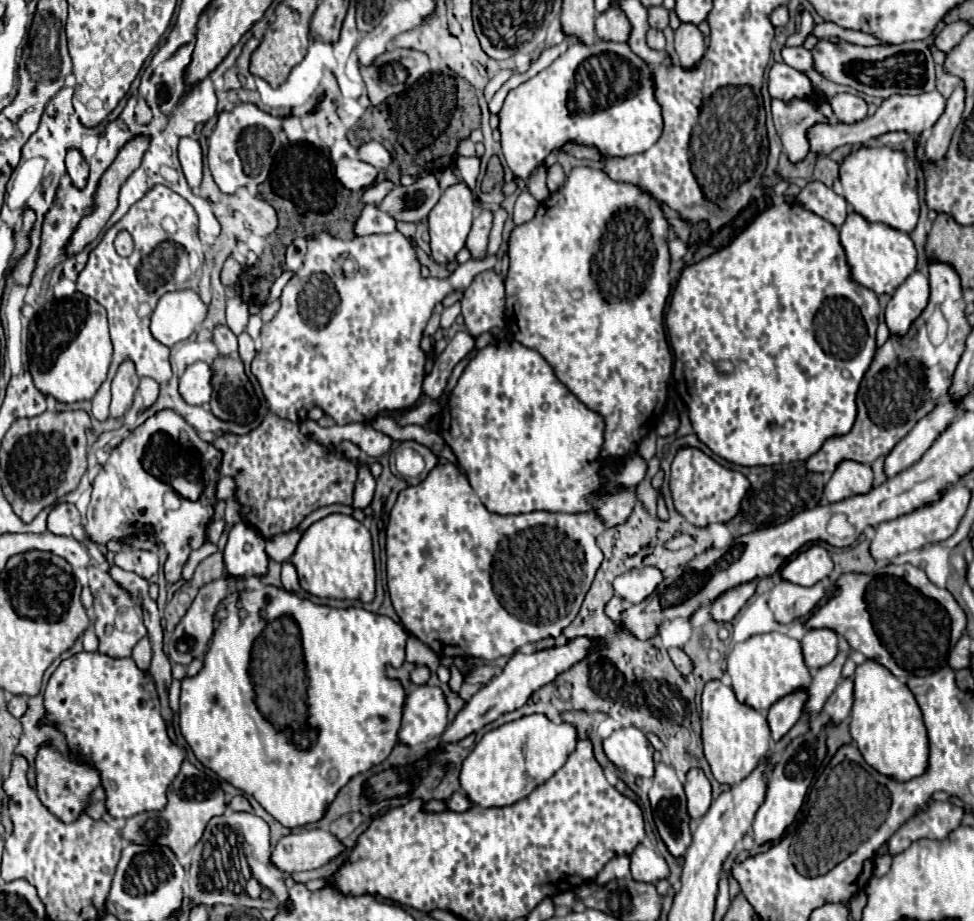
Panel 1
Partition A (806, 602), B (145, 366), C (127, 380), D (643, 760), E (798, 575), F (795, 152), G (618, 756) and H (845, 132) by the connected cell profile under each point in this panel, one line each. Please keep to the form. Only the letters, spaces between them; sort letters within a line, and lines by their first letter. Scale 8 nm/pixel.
A
B
C
D G
E
F
H

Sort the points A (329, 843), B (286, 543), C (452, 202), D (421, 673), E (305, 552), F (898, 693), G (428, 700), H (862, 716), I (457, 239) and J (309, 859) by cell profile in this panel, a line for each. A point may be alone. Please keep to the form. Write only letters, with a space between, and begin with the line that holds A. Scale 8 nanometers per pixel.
A J
B
C I
D
E
F H
G

